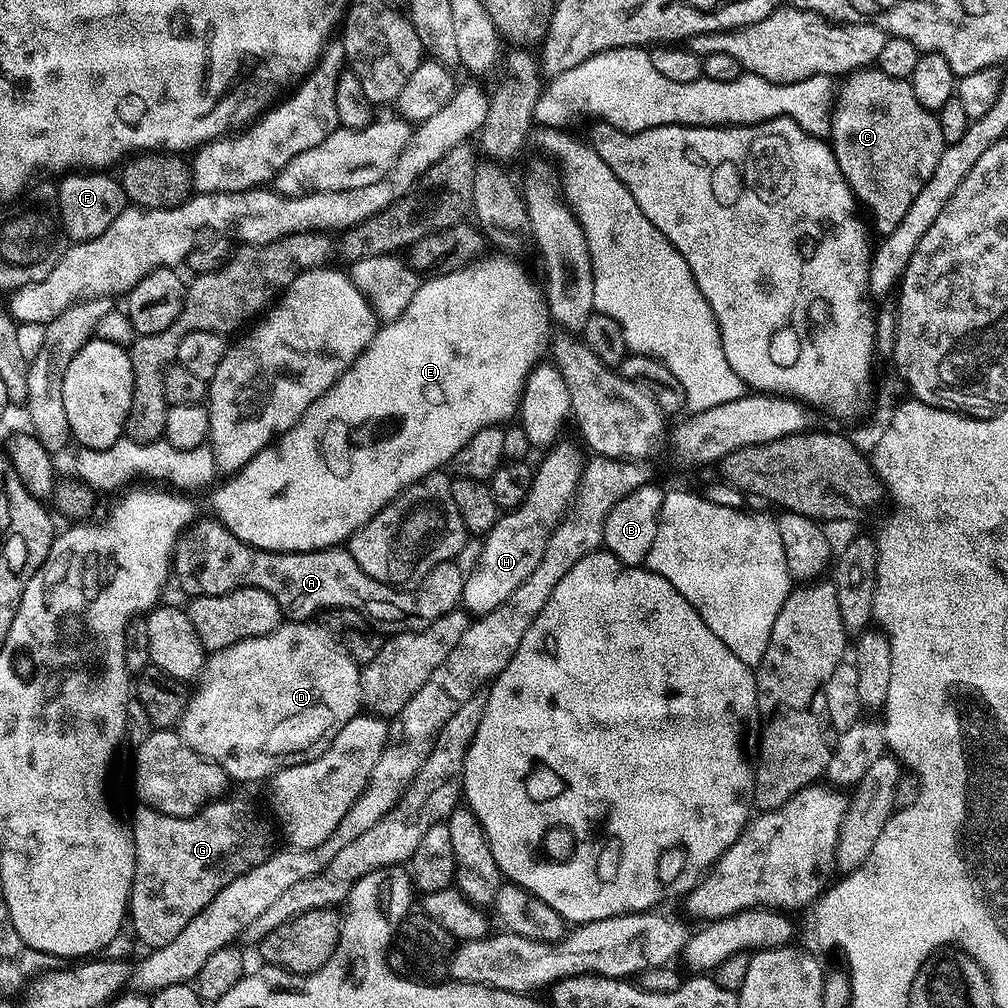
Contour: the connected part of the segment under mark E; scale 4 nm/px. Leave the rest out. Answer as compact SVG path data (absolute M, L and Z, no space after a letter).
M482 258L482 259L480 259L480 260L478 260L478 261L477 261L477 262L476 262L476 263L475 263L475 264L468 264L468 265L467 265L467 266L466 266L466 267L465 267L465 268L463 268L463 269L462 269L462 270L458 270L458 271L457 271L457 272L451 272L451 273L450 273L450 274L442 274L442 275L441 275L441 276L433 276L433 277L431 277L431 278L428 278L428 279L425 279L425 280L424 280L424 281L423 281L423 283L421 283L421 286L420 286L420 289L419 289L419 290L417 290L417 291L416 291L416 293L415 293L415 294L414 294L414 298L412 298L412 299L411 299L411 300L410 300L410 306L406 306L406 310L405 310L405 311L404 311L404 313L402 313L402 314L401 314L401 316L399 316L399 318L398 318L398 319L396 319L396 320L390 320L390 321L387 321L387 323L385 323L385 324L384 324L384 325L383 325L383 327L381 327L381 328L380 328L380 329L379 329L379 331L377 331L377 333L376 333L376 337L374 337L374 338L373 338L373 340L371 340L371 341L370 341L370 343L368 343L368 348L367 348L367 350L366 350L366 351L364 351L364 353L363 353L363 354L362 354L362 355L360 355L360 357L359 357L359 358L357 358L357 360L356 360L356 361L355 361L355 362L354 362L354 363L352 363L352 366L351 366L351 368L348 368L348 369L346 369L346 370L345 370L345 372L343 372L343 373L342 373L342 375L340 375L340 376L339 376L339 378L337 378L337 380L336 380L336 381L335 381L335 382L334 382L334 386L330 386L330 390L326 390L326 394L322 394L322 398L318 398L318 399L317 399L317 400L315 400L315 401L314 401L314 402L313 402L313 404L311 404L311 405L310 405L310 406L309 406L309 407L308 407L308 409L307 409L307 410L306 410L306 414L302 414L302 418L298 418L298 422L297 422L297 423L296 423L296 424L295 424L295 425L294 425L294 426L290 426L290 430L286 430L286 431L285 431L285 432L284 432L284 433L283 433L283 434L282 434L282 435L280 435L280 438L279 438L279 440L277 440L277 441L275 441L275 442L273 442L273 443L271 443L271 444L269 444L269 445L268 445L268 447L267 447L267 448L264 448L264 449L262 449L262 451L261 451L261 452L259 452L259 453L258 453L258 454L254 454L254 458L250 458L250 462L246 462L246 466L242 466L242 467L241 467L241 468L240 468L240 470L239 470L239 472L237 472L237 473L235 473L235 474L232 474L232 475L229 475L229 476L228 476L228 477L227 477L227 479L225 479L225 480L228 480L228 481L226 481L226 482L225 482L225 484L220 484L220 485L218 485L218 486L217 486L217 488L216 488L216 493L214 493L214 494L213 494L213 496L212 496L212 508L213 508L213 510L214 510L214 511L216 511L216 516L217 516L217 518L216 518L216 520L217 520L217 521L219 521L219 523L220 523L220 524L221 524L221 525L223 525L223 526L224 526L224 527L225 527L225 528L227 528L227 529L228 529L228 531L230 531L230 532L232 532L232 533L233 533L233 535L235 535L235 536L236 536L236 537L238 537L238 538L239 538L239 540L241 540L241 541L242 541L242 542L243 542L243 544L248 544L248 545L249 545L249 546L250 546L250 547L251 547L251 548L261 548L261 550L263 550L263 552L313 552L313 551L314 551L314 550L318 550L318 549L319 549L319 548L335 548L335 547L337 547L337 546L340 546L340 545L343 545L343 544L344 544L344 543L345 543L345 541L347 541L347 539L348 539L348 537L350 537L350 536L353 536L353 535L354 535L354 534L355 534L355 533L356 533L356 532L357 532L357 530L359 530L359 528L361 528L361 526L363 526L363 525L364 525L364 524L365 524L365 523L366 523L366 522L370 522L370 518L374 518L374 514L375 514L375 513L376 513L376 512L381 512L381 511L382 511L382 510L383 510L383 508L385 508L385 506L387 506L387 505L388 505L388 504L389 504L389 502L391 502L391 500L392 500L392 499L394 499L394 498L395 498L395 497L396 497L396 496L399 496L399 495L400 495L400 493L402 493L402 492L405 492L405 491L406 491L406 490L407 490L407 489L408 489L408 487L410 487L410 486L411 486L411 485L412 485L412 484L413 484L413 483L414 483L414 482L418 482L418 481L419 481L419 480L420 480L420 479L422 479L422 478L423 478L423 477L424 477L424 476L429 476L429 475L430 475L430 474L431 474L431 473L432 473L432 472L439 472L439 471L441 471L441 469L443 469L443 468L444 468L444 467L445 467L445 466L448 466L448 465L451 465L451 463L452 463L452 459L453 459L453 458L454 458L454 454L458 454L458 450L462 450L462 446L466 446L466 442L470 442L470 438L471 438L471 437L472 437L472 436L473 436L473 435L474 435L474 434L478 434L478 430L482 430L482 429L483 429L483 428L490 428L490 427L493 427L493 426L500 426L500 425L503 425L503 424L504 424L504 423L505 423L505 422L508 422L508 421L503 421L503 420L508 420L508 419L510 419L510 418L511 418L511 416L512 416L512 419L513 419L513 417L515 417L515 416L516 416L516 415L517 415L517 412L518 412L518 409L519 409L519 407L520 407L520 395L521 395L521 394L522 394L522 393L523 393L523 392L524 392L524 380L525 380L525 378L526 378L526 377L528 377L528 374L529 374L529 372L531 372L531 371L532 371L532 369L533 369L533 367L534 367L534 366L535 366L535 365L537 365L537 364L539 364L539 363L541 363L541 360L542 360L542 357L543 357L543 356L540 356L540 355L542 355L542 354L543 354L543 352L544 352L544 355L545 355L545 352L546 352L546 349L547 349L547 348L548 348L548 347L549 347L549 344L550 344L550 331L549 331L549 332L548 332L548 324L549 324L549 325L550 325L550 317L549 317L549 314L548 314L548 309L547 309L547 307L546 307L546 304L545 304L545 301L544 301L544 300L543 300L543 299L542 299L542 294L541 294L541 291L540 291L540 290L539 290L539 289L538 289L538 288L537 288L537 285L536 285L536 288L535 288L535 286L534 286L534 285L532 285L532 284L528 284L528 276L527 276L527 274L526 274L526 273L524 273L524 272L523 272L523 270L522 270L522 269L520 269L520 268L519 268L519 266L518 266L518 265L516 265L516 264L515 264L515 262L514 262L514 261L512 261L512 260L515 260L515 259L512 259L512 258L502 258L502 259L506 259L506 260L488 260L488 259L489 259L489 258Z

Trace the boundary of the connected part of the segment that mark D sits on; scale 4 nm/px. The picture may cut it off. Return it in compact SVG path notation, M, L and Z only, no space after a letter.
M281 623L280 627L274 629L270 634L258 638L246 638L234 646L226 646L222 650L211 653L207 657L202 679L199 681L200 689L194 694L191 693L190 699L187 701L184 716L178 723L180 735L198 754L202 754L210 762L222 766L224 772L233 781L264 779L267 781L276 773L281 772L283 768L298 766L302 762L310 762L314 758L318 758L332 745L334 738L338 738L338 730L342 730L342 726L346 726L346 722L350 722L355 716L361 715L364 702L362 682L360 681L361 665L357 664L347 652L340 649L338 642L334 642L334 638L330 638L330 634L326 634L326 630L319 623L300 623L304 624Z

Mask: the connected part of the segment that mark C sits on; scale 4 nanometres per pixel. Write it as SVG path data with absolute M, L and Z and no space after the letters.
M877 66L857 68L839 81L828 136L838 170L842 170L857 205L868 208L880 234L902 222L946 147L936 112L918 102L911 79L892 78Z

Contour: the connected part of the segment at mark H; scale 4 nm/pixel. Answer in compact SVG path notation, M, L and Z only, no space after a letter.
M563 440L551 445L540 465L535 465L532 481L520 505L507 509L483 537L480 557L472 572L470 568L464 578L462 604L469 613L483 614L502 606L502 602L506 602L506 598L510 598L510 594L514 594L514 590L534 574L534 566L542 562L542 554L546 554L554 530L564 521L564 515L576 499L586 463L585 449L579 443Z

